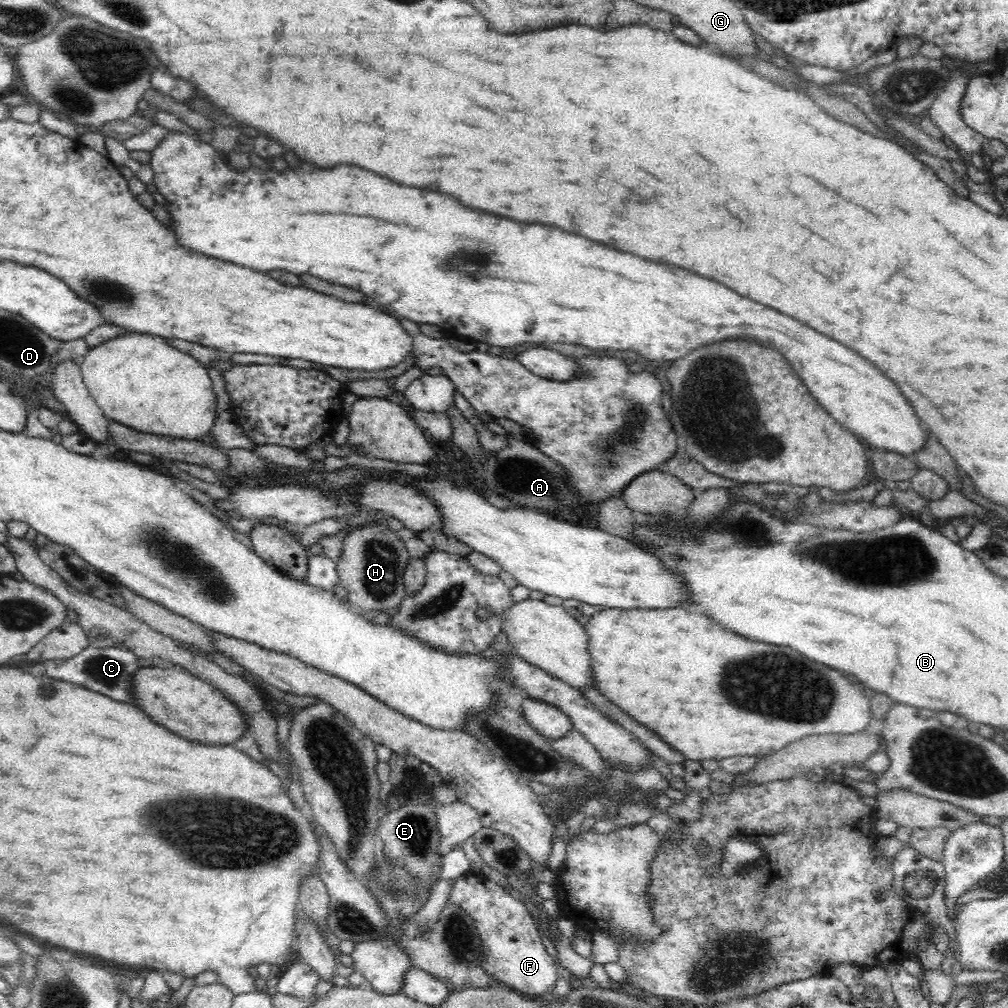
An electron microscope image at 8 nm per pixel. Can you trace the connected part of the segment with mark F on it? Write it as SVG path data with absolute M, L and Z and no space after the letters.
M468 871L454 879L449 904L456 904L476 921L485 962L483 968L510 988L534 996L553 993L558 982L558 968L548 954L523 901L506 886L494 884L478 872Z

